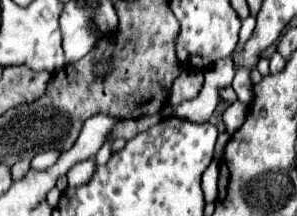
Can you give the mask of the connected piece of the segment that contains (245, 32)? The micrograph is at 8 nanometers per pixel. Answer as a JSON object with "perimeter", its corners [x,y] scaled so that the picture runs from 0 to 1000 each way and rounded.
{"perimeter":[[[832,83],[832,93],[815,97],[815,120],[805,144],[805,190],[785,245],[805,245],[815,236],[828,190],[845,171],[859,120],[862,83]]]}

